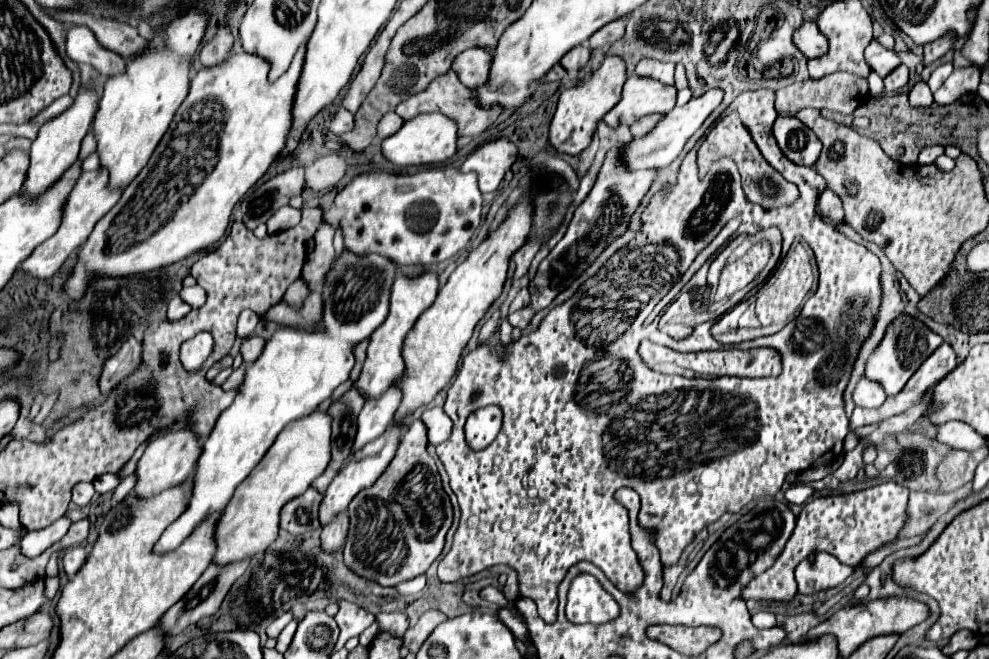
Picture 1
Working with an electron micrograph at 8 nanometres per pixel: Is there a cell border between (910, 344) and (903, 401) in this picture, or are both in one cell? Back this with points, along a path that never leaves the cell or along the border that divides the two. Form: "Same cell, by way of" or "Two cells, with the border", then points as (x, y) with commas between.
Two cells, with the border (887, 398), (895, 397), (900, 393), (905, 388), (906, 383), (914, 376), (914, 373), (922, 366), (922, 363), (944, 342)

